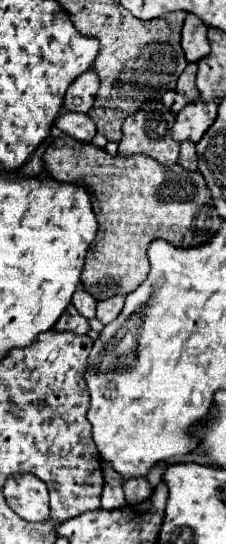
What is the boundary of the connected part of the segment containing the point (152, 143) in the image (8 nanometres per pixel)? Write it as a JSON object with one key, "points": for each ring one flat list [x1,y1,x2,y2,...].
{"points":[[159,101,155,103,145,103,135,115,129,115,123,123,123,137,119,141,119,153,121,155,135,155,135,153,143,153,153,157,155,161,159,161,165,167,171,167,177,163,179,157,179,143,173,141,169,137,169,129,175,121,175,113,169,109,163,109,163,105]]}

